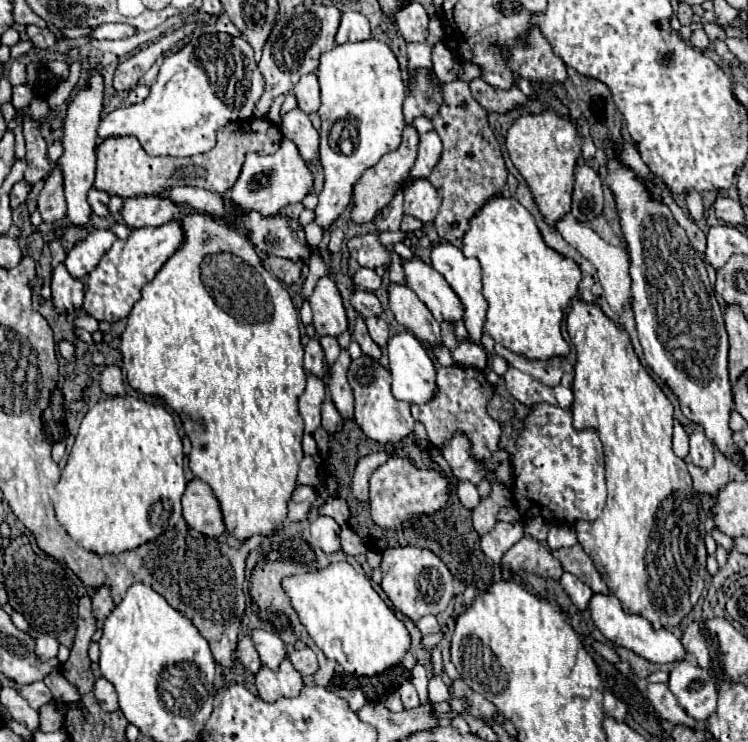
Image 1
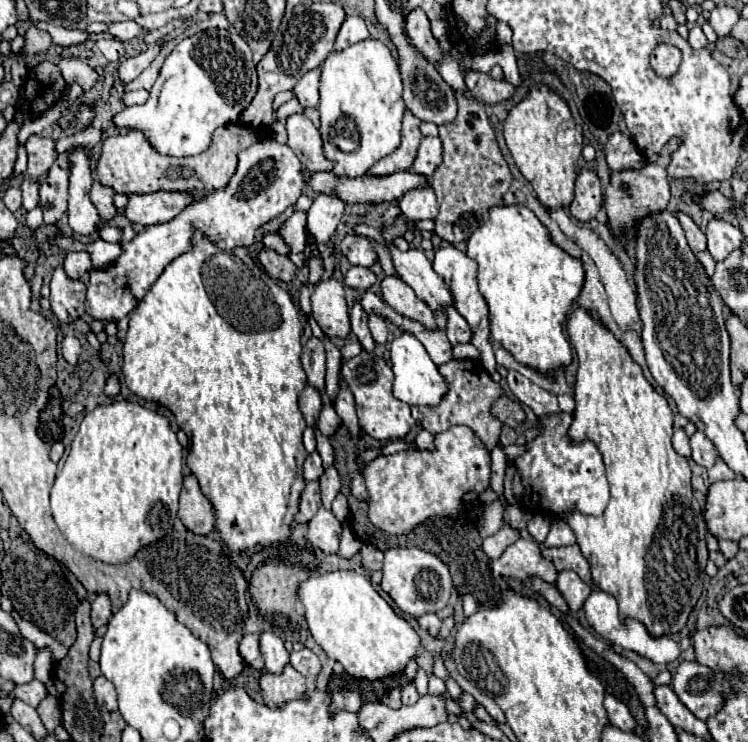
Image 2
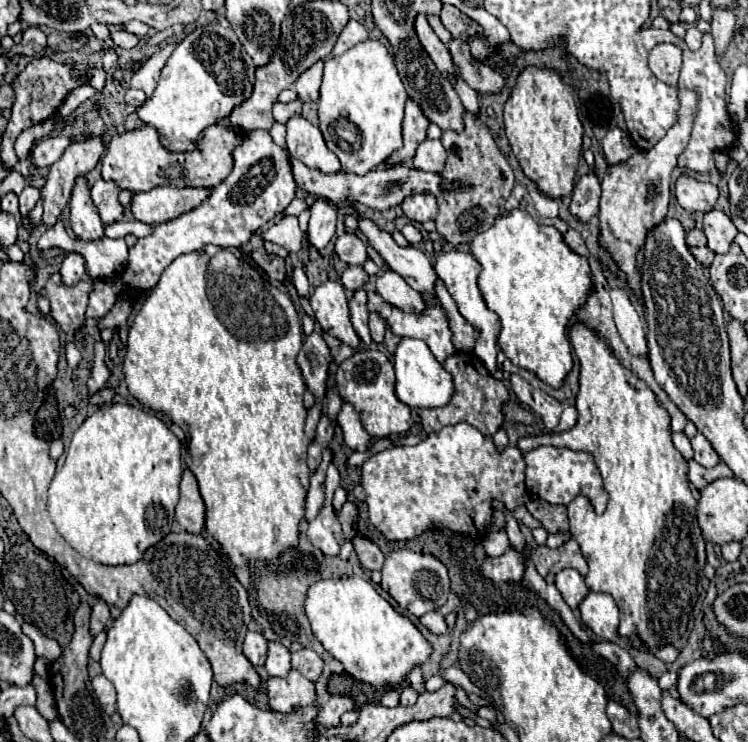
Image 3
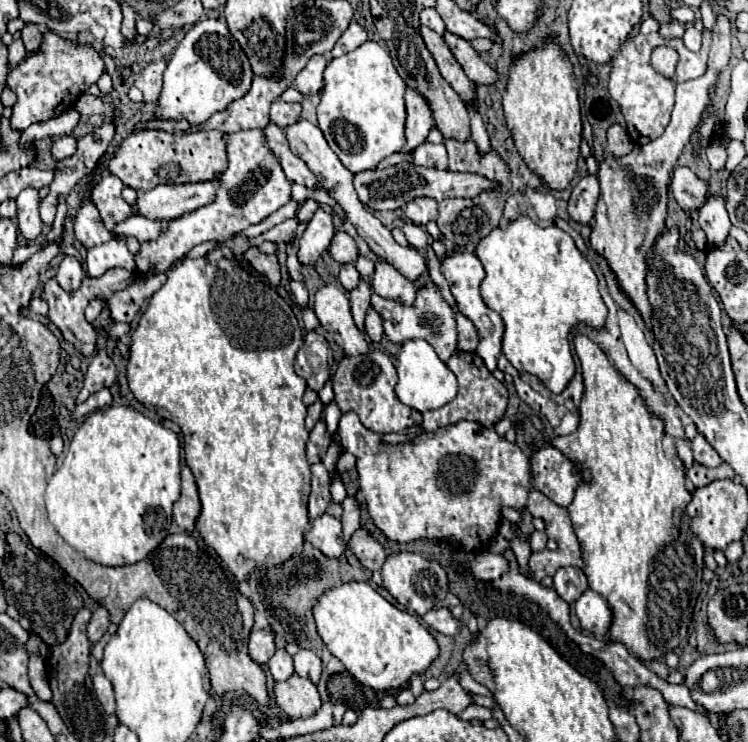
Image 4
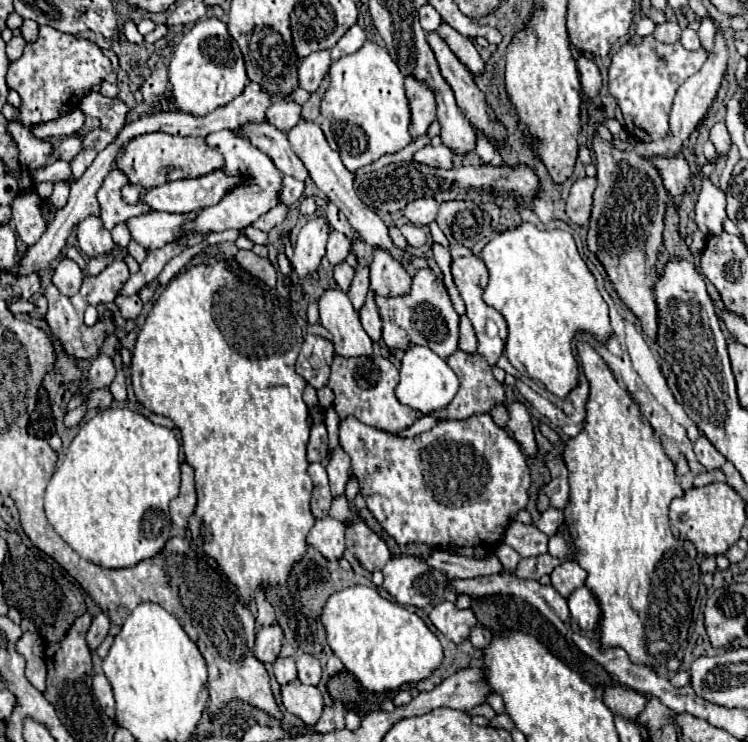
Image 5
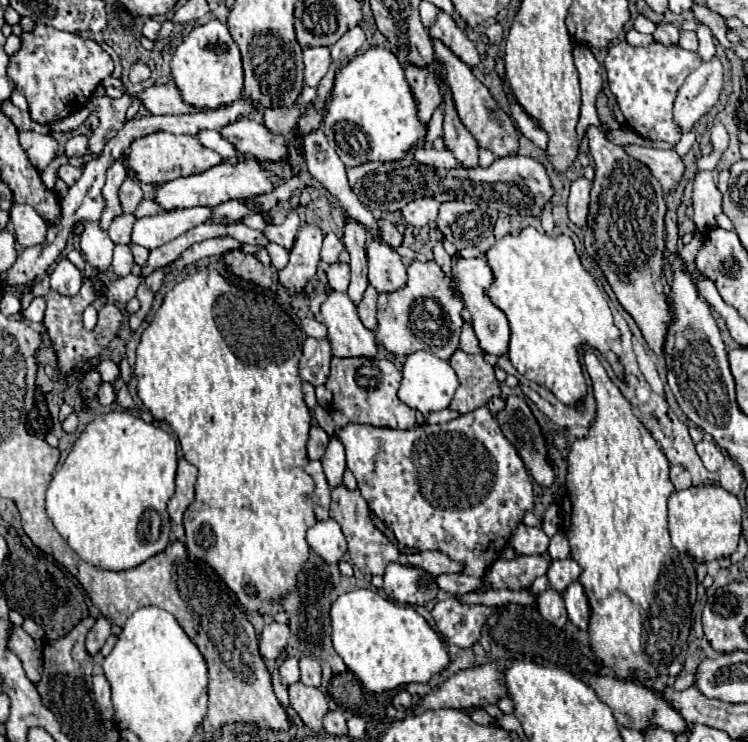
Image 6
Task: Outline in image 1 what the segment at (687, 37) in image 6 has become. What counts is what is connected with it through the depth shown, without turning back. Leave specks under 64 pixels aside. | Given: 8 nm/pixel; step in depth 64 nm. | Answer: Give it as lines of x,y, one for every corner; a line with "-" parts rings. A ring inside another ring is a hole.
696,28
692,32
692,36
690,36
690,44
696,46
696,48
700,48
700,50
706,50
708,44
710,44
710,40
708,40
708,36
706,36
706,32
702,28

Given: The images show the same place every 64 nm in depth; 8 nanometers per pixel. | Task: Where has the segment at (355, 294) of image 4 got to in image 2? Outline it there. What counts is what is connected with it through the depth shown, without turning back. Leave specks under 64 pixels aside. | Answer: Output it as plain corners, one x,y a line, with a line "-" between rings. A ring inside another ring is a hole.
358,300
354,302
354,306
350,310
350,322
352,322
352,334
358,338
362,348
372,352
374,350
374,340
372,340
372,334
368,330
368,314
364,312
364,308
360,308

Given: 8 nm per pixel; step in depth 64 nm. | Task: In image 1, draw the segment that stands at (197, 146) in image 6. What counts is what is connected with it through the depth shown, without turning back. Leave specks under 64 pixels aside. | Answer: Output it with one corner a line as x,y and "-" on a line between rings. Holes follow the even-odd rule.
250,118
244,122
232,122
218,130
218,142
212,150
190,156
190,158
160,158
148,156
136,136
112,136
98,144
96,148
96,188
108,192
110,196
132,198
132,196
154,196
162,194
174,186
196,186
212,192
228,192
242,168
246,152
274,152
282,140
280,130
268,120

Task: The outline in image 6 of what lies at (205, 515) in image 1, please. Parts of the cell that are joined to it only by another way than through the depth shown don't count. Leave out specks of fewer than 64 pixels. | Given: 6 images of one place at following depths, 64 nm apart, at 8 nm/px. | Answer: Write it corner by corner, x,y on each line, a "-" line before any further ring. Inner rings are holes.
178,458
178,472
176,472
176,490
172,498
168,500
168,512
170,520
176,524
182,524
184,510
194,500
194,484
196,484
196,466
186,462
184,458

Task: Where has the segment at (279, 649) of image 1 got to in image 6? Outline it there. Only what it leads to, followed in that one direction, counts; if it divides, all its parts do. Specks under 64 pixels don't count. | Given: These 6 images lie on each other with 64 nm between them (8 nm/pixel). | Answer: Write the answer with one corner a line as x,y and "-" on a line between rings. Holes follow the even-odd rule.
286,658
286,660
282,662
282,666
280,666
280,678
282,678
282,684
284,684
286,688
300,680
298,658

